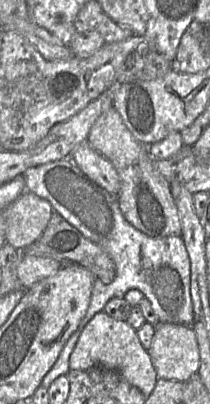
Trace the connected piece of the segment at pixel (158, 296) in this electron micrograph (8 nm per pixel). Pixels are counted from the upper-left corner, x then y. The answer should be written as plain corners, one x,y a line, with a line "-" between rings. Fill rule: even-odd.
72,158
30,167
22,175
25,191
48,200
53,211
111,257
116,269
115,278
110,284
103,284
99,278
95,278
87,312
77,330
67,340
55,364
43,377
41,386
48,388
56,378
68,374
70,355
86,324
95,314
103,311
111,298
124,298
130,289
138,289
144,294
161,323
192,326
194,314
190,260
181,235
156,238
136,229
122,214
118,196
91,180

